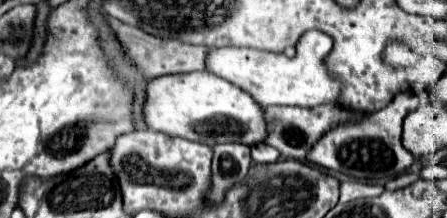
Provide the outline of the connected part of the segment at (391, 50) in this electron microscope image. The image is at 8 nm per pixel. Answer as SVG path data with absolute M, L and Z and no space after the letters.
M389 41L385 47L385 63L393 67L413 67L419 61L419 55L415 53L415 59L409 59L411 53L405 53L403 41Z

